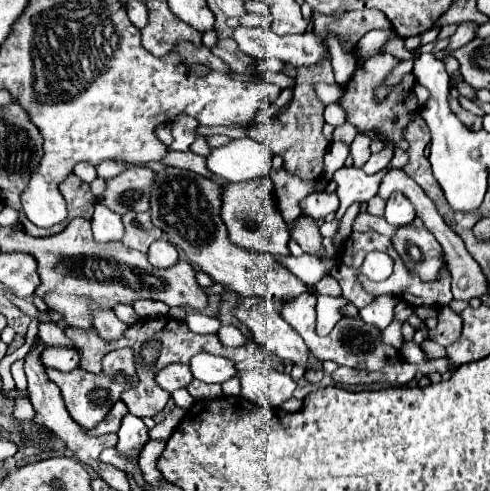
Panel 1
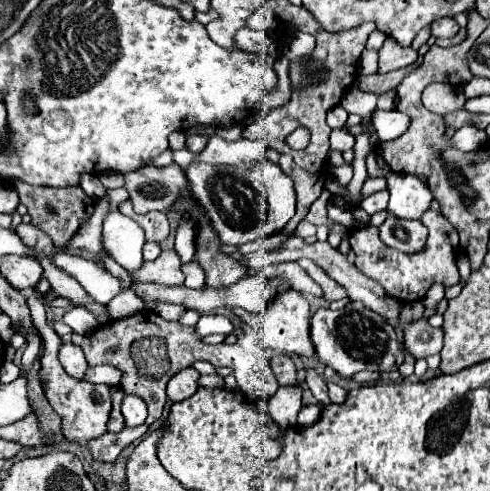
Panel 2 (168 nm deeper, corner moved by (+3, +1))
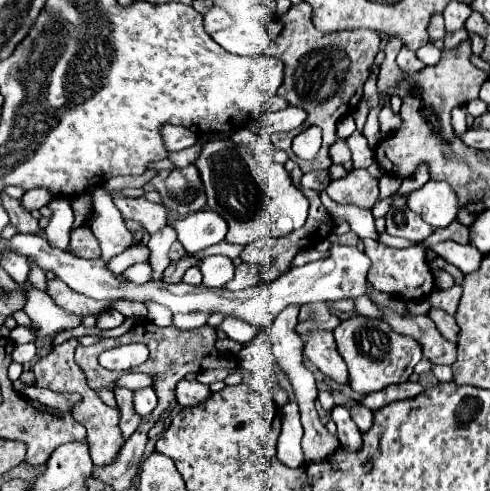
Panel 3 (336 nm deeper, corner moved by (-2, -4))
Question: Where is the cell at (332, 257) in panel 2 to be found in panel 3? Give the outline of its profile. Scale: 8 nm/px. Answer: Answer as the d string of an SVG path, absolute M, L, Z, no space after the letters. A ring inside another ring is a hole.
M368 285L370 299L378 305L378 309L384 313L388 325L402 335L408 335L416 339L422 345L424 357L430 359L434 365L452 365L456 361L456 345L446 341L440 331L436 329L434 321L428 315L422 317L406 317L404 301L394 301L388 293L380 293Z

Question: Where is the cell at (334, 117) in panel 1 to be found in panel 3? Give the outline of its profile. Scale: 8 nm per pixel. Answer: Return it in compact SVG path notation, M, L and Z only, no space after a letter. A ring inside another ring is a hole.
M346 115L346 117L342 117L340 119L340 123L338 123L338 137L350 137L352 133L356 131L356 123L354 123L354 117L352 115Z

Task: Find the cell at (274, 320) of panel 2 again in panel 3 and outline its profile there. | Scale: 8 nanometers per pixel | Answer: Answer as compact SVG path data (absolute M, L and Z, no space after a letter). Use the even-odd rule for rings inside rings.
M314 331L302 337L304 339L304 355L332 381L340 385L348 385L348 367L342 355L336 351L336 341L330 331Z

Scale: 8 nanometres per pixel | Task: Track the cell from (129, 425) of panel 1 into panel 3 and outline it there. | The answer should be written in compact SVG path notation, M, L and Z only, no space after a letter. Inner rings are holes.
M144 387L144 389L138 389L138 391L134 393L134 407L136 407L136 413L142 415L142 417L154 411L156 401L158 401L158 399L156 399L154 387Z

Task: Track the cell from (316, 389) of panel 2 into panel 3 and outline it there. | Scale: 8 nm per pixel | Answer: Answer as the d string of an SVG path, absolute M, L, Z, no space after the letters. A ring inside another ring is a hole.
M334 407L332 409L332 421L338 427L338 439L342 447L348 447L348 451L360 451L362 447L362 433L356 427L356 423L350 417L350 411L346 407Z

